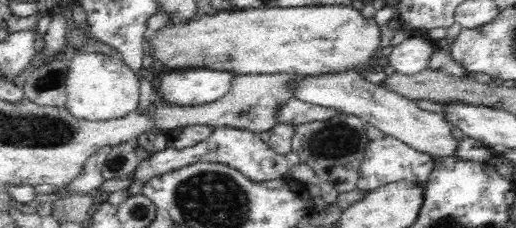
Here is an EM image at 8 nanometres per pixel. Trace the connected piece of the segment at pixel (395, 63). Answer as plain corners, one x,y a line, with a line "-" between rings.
408,36
404,41
393,44
389,55
389,71
398,74
415,74
428,68
430,56
436,42
417,36

